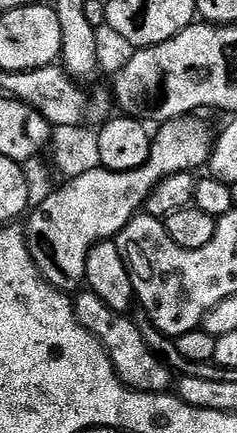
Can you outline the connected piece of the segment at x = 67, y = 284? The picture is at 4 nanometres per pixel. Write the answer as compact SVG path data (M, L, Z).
M195 115L165 121L154 130L151 154L146 163L133 171L110 173L98 167L63 183L51 192L26 218L27 250L39 269L39 276L54 289L78 290L87 275L87 256L92 245L118 238L119 232L144 208L152 187L168 173L199 171L211 159L213 132Z

